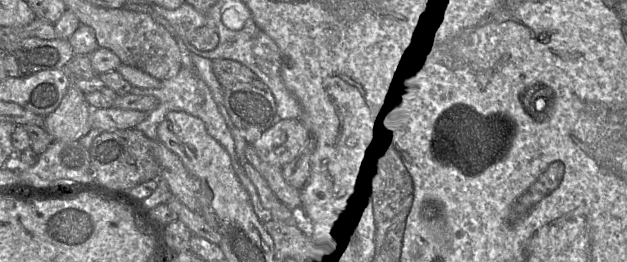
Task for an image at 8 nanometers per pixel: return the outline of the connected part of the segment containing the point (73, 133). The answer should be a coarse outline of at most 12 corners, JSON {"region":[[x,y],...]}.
{"region":[[73,79],[45,116],[54,141],[78,141],[92,129],[92,108]]}

